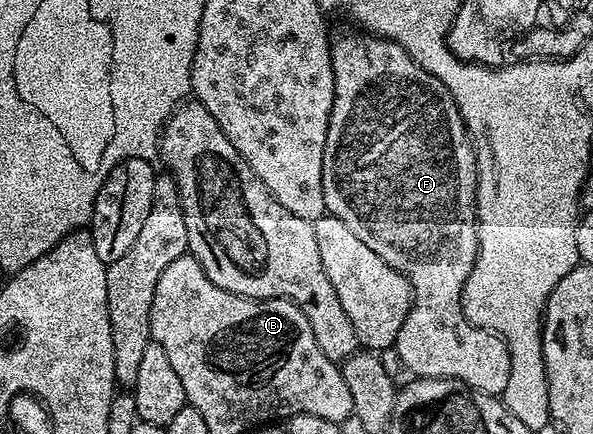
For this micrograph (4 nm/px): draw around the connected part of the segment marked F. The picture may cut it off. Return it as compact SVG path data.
M365 31L353 32L344 34L339 41L337 38L330 51L334 68L334 106L328 123L328 139L324 143L322 182L326 213L348 223L348 228L356 234L356 239L361 239L371 251L376 251L376 255L380 255L380 259L384 259L384 263L388 263L388 267L392 267L408 279L412 290L410 310L400 327L396 342L396 350L398 349L398 357L402 360L403 367L411 369L414 377L454 377L476 391L501 398L502 392L508 387L508 375L512 371L512 359L506 341L497 333L490 333L486 329L471 325L462 310L462 288L464 283L468 283L468 275L472 275L478 254L476 187L480 170L478 154L473 141L470 140L470 133L456 107L456 99L452 99L452 91L448 91L448 87L444 87L444 83L436 79L436 75L424 71L420 63L412 60L408 51L404 51L404 47L388 40L387 37L375 37L374 34Z

